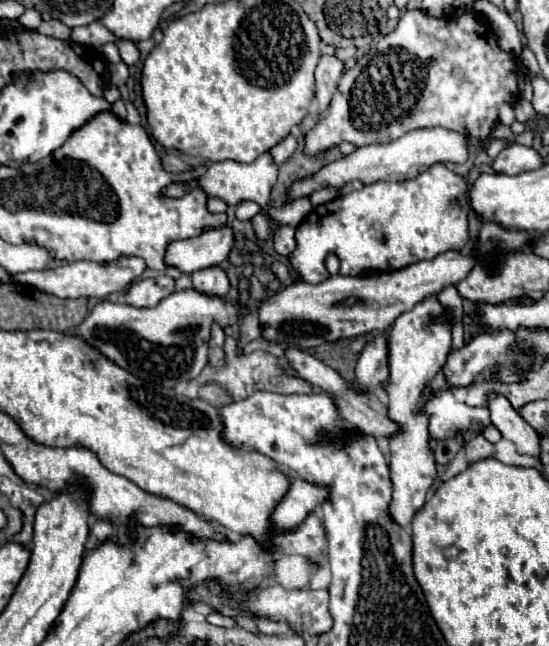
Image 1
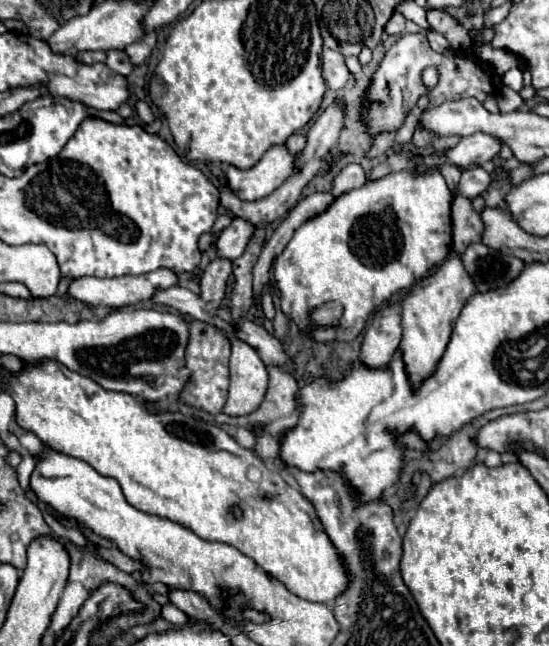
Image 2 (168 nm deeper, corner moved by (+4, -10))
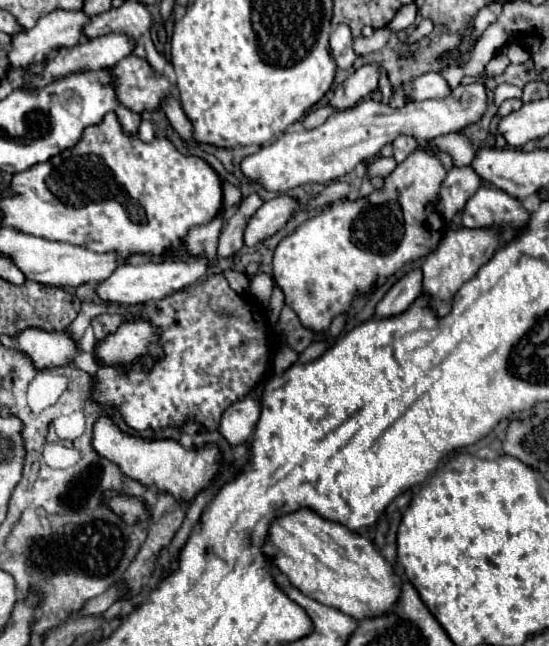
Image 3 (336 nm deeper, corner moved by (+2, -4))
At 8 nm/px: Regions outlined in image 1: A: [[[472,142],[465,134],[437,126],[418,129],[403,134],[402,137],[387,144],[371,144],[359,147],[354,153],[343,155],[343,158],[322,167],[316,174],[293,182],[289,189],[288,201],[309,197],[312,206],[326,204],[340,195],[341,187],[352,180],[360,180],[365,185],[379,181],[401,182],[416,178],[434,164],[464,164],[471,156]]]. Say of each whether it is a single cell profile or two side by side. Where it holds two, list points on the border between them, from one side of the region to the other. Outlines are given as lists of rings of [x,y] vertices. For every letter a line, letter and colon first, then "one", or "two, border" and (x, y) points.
A: two, border (340, 188), (323, 185), (308, 196)

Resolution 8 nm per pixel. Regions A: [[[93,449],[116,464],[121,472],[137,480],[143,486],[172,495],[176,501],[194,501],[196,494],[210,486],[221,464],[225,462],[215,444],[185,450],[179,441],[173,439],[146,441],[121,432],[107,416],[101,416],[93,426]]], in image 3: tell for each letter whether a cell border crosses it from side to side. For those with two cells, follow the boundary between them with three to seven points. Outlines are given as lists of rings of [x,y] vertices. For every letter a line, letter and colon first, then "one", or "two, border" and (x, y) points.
A: one

